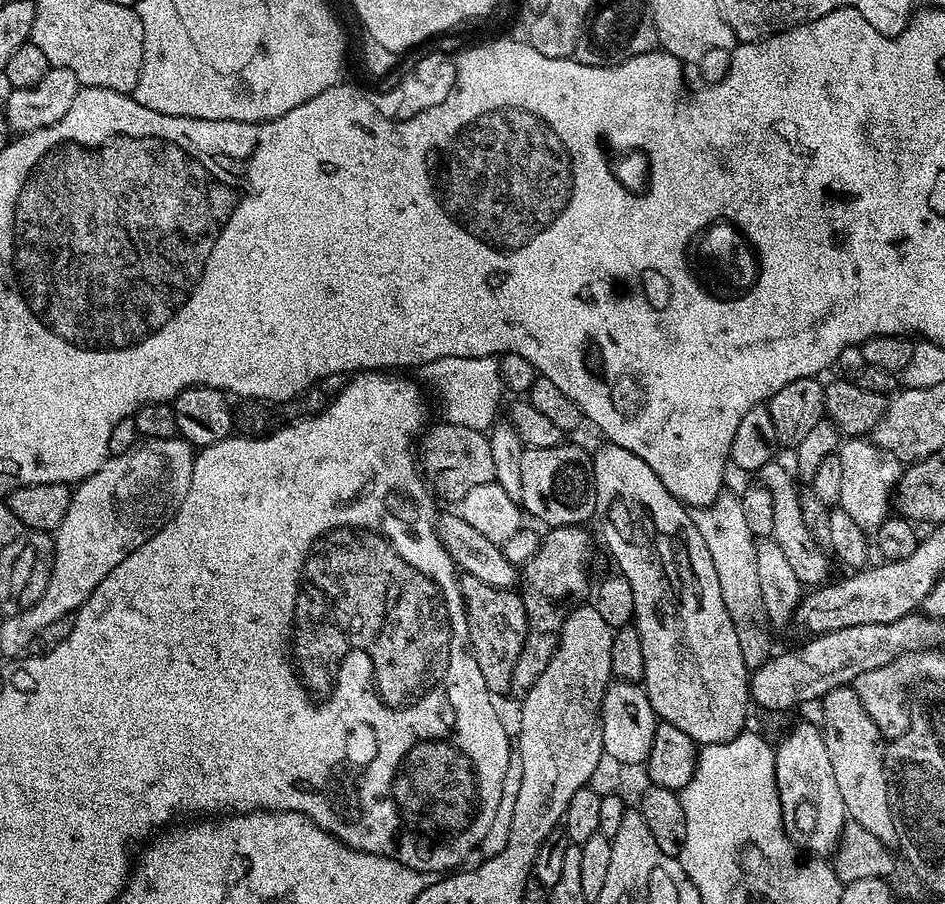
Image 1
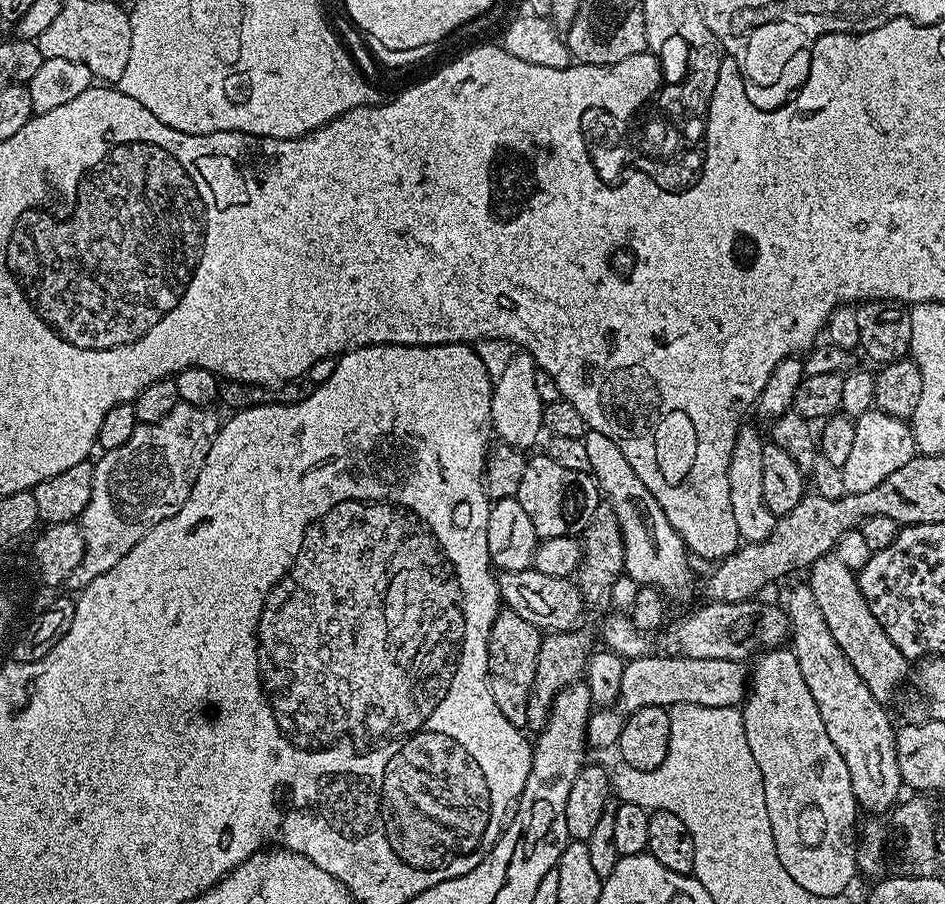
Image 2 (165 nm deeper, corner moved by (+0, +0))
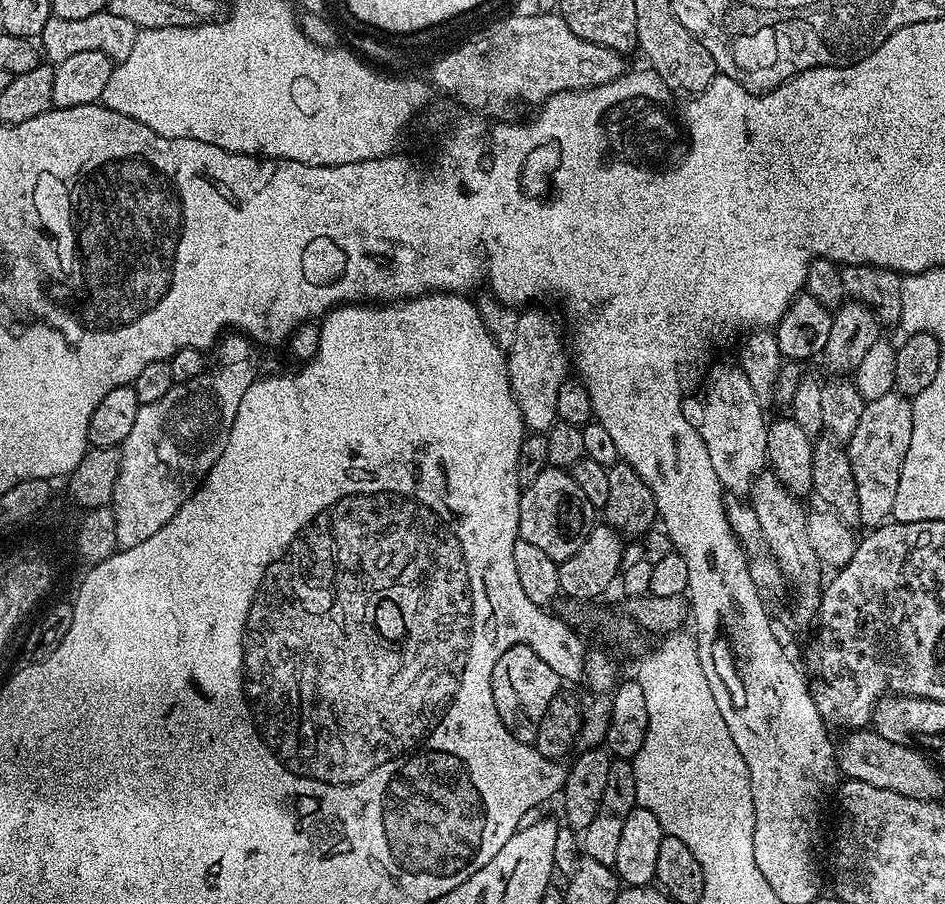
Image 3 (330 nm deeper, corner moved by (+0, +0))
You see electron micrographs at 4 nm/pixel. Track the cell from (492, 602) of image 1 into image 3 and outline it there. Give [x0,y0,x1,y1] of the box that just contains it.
[490,642,562,745]

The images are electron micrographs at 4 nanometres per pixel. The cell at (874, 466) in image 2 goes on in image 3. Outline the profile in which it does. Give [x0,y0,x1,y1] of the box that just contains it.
[846,390,912,529]

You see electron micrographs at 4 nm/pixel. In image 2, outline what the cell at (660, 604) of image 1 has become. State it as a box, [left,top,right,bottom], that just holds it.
[609,500,690,595]

